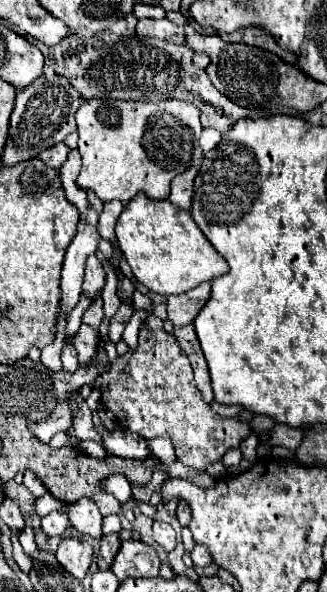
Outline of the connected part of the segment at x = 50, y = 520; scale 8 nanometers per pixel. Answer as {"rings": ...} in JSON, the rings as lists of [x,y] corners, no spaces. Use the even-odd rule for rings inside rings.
{"rings":[[[53,510],[41,518],[41,526],[47,536],[61,536],[69,528],[69,516],[63,510]]]}

